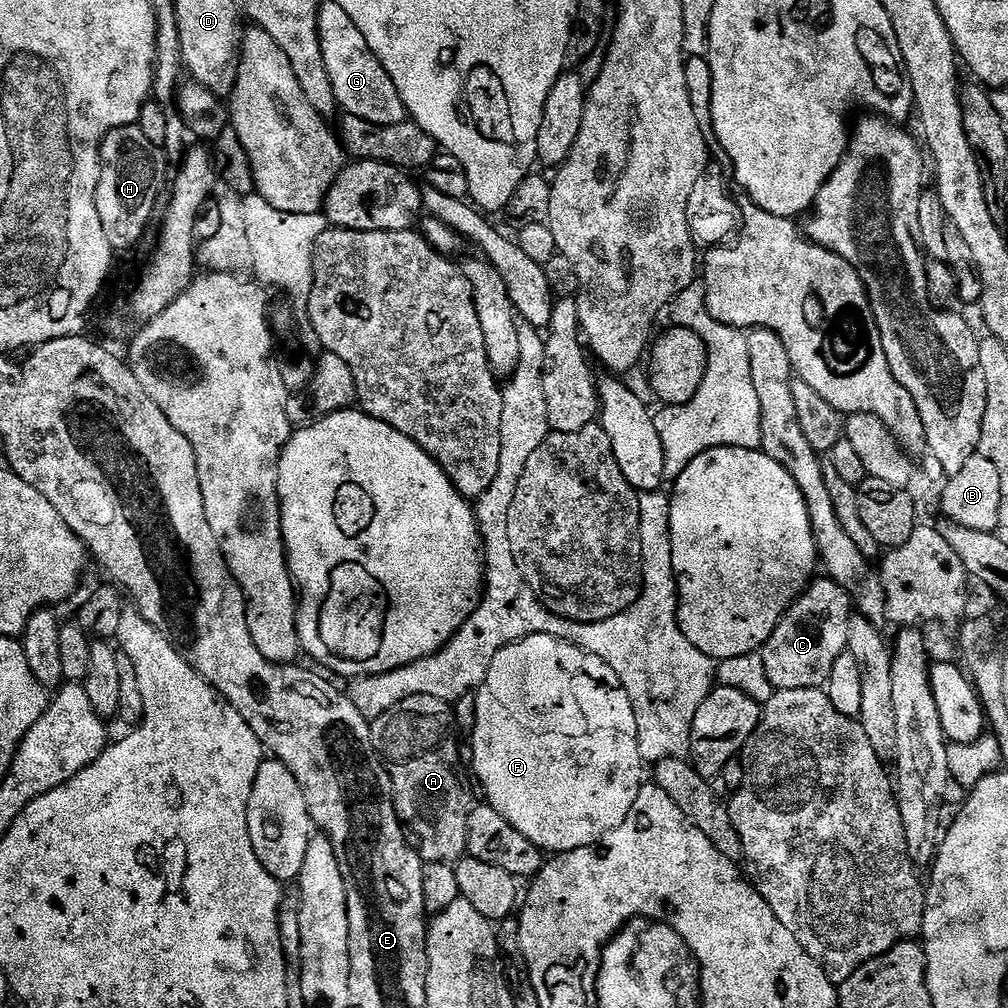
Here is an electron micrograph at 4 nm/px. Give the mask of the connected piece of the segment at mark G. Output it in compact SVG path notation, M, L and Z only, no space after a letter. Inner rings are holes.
M334 2L324 3L318 14L318 30L326 74L330 74L330 86L334 88L337 105L344 108L347 115L357 116L366 122L382 126L405 123L404 103L394 82L386 74L378 58L368 49L366 38L362 38L362 30L354 26L346 10L342 10L342 6Z

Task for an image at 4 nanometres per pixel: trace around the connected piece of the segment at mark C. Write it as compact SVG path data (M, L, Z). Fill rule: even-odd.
M827 578L813 579L803 594L786 609L774 634L770 634L759 653L766 668L766 678L772 683L773 689L806 690L827 685L830 670L834 670L834 662L839 656L845 655L848 647L848 619L853 614L854 605L848 592L842 590L842 586Z

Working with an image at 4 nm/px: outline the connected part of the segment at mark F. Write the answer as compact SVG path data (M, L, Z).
M546 634L528 636L525 640L519 640L517 644L501 648L498 655L490 662L488 676L475 693L475 698L476 721L470 730L473 768L471 771L474 773L475 783L478 788L480 783L486 803L494 810L498 810L498 814L502 814L502 818L506 818L506 822L510 822L510 826L514 826L514 830L522 834L522 838L530 838L530 842L534 842L534 846L538 846L545 853L559 854L579 848L589 848L591 844L599 844L606 834L610 834L615 828L622 826L622 822L626 822L626 814L630 814L630 806L634 806L634 798L638 798L641 787L645 783L646 764L640 759L638 722L634 718L630 698L618 674L614 674L614 670L610 670L610 666L606 666L602 658L553 636Z

